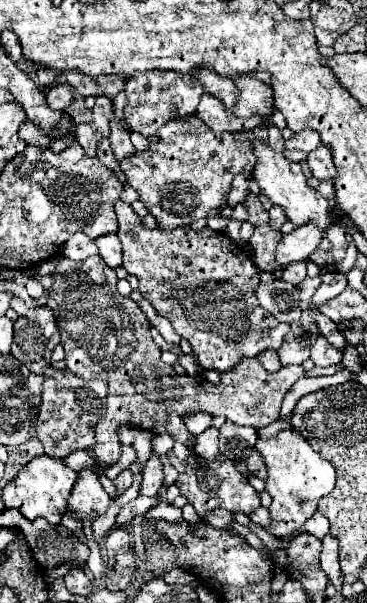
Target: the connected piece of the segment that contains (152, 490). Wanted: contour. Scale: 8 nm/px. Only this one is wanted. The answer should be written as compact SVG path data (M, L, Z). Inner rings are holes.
M153 454L145 466L145 474L143 474L139 494L157 496L161 484L163 484L163 464L161 464L161 458L157 454Z

